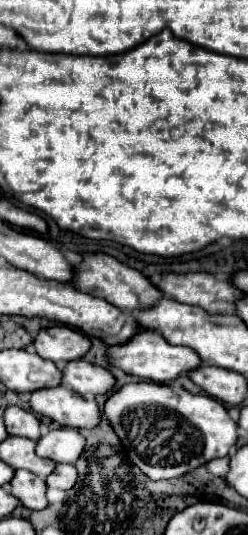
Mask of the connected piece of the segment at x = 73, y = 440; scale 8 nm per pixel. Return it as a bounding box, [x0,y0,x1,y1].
[37,429,85,463]

